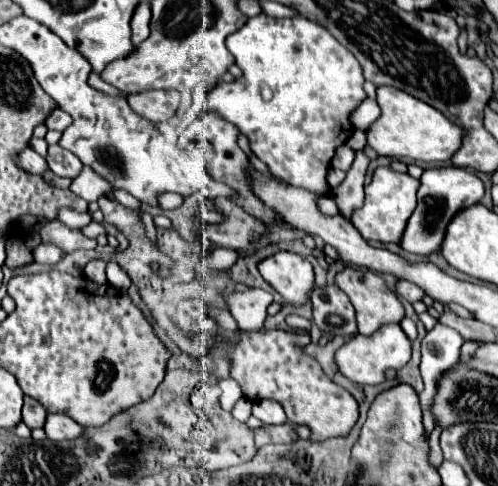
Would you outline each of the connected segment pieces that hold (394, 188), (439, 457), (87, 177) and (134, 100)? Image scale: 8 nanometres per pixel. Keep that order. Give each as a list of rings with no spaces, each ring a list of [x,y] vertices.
[[[378,167],[372,175],[372,181],[364,187],[366,189],[364,205],[354,211],[350,221],[362,233],[362,237],[366,237],[366,241],[398,243],[404,235],[410,215],[416,209],[418,187],[420,187],[420,181],[410,177],[408,173],[396,173],[390,167]]]
[[[434,427],[434,433],[432,433],[432,437],[429,439],[431,449],[429,461],[435,468],[438,468],[444,460],[441,447],[438,445],[438,437],[440,437],[440,429],[438,429],[438,427]]]
[[[83,166],[80,175],[72,179],[70,189],[72,189],[78,197],[82,197],[82,199],[86,199],[86,201],[96,201],[100,195],[112,191],[112,185],[91,168]]]
[[[144,91],[138,95],[126,97],[126,101],[130,107],[134,107],[134,111],[140,117],[146,117],[146,113],[150,113],[156,119],[170,119],[180,105],[180,93],[178,91]]]

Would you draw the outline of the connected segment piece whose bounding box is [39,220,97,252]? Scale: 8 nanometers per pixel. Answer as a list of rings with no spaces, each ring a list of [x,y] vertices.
[[[57,220],[45,224],[39,233],[43,243],[53,243],[66,252],[97,246],[96,239],[84,237],[79,229],[71,229]]]

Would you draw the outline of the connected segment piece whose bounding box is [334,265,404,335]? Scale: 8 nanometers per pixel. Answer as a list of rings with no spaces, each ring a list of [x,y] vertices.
[[[344,267],[342,271],[336,273],[336,285],[348,295],[348,299],[352,301],[354,309],[356,309],[356,321],[358,321],[358,333],[362,335],[370,335],[374,333],[374,329],[378,329],[380,325],[386,323],[400,323],[404,317],[404,307],[398,301],[396,293],[390,291],[384,283],[384,279],[374,273],[374,271],[354,271],[352,267]]]

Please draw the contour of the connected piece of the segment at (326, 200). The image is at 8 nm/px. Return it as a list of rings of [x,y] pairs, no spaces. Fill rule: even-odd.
[[[326,195],[326,197],[318,199],[318,203],[320,203],[320,207],[318,207],[318,209],[320,209],[323,214],[327,216],[335,216],[339,214],[338,207],[330,195]]]

